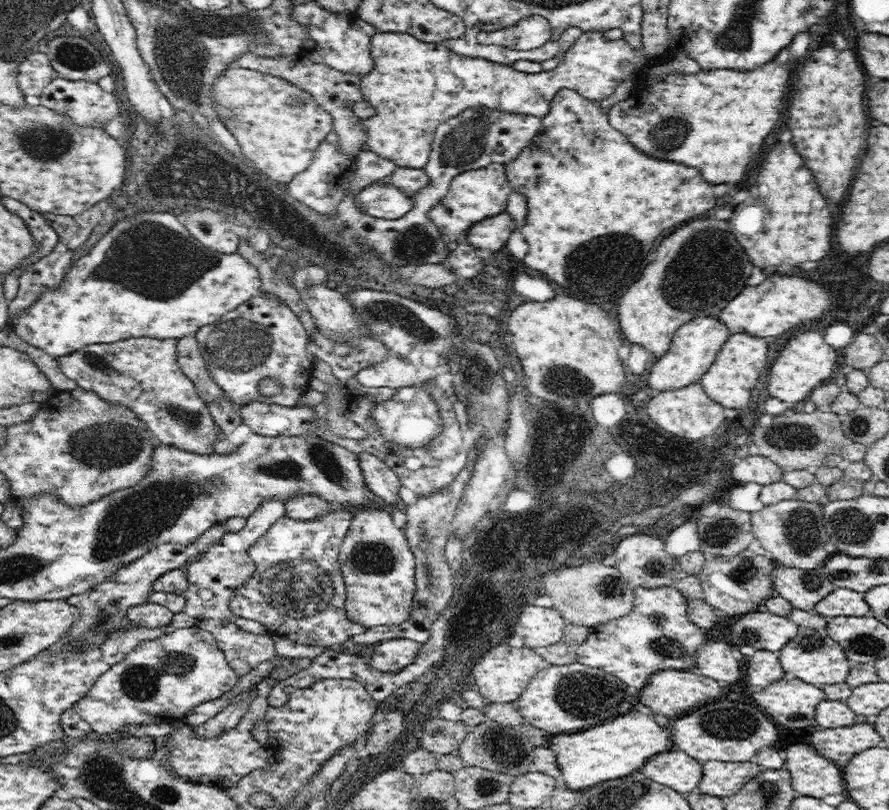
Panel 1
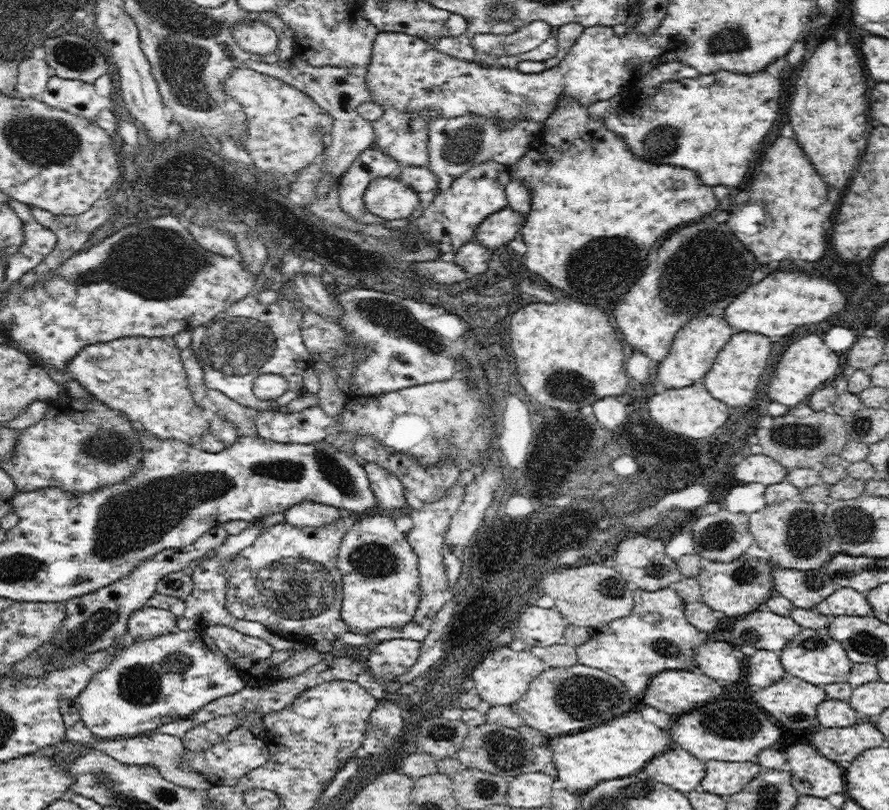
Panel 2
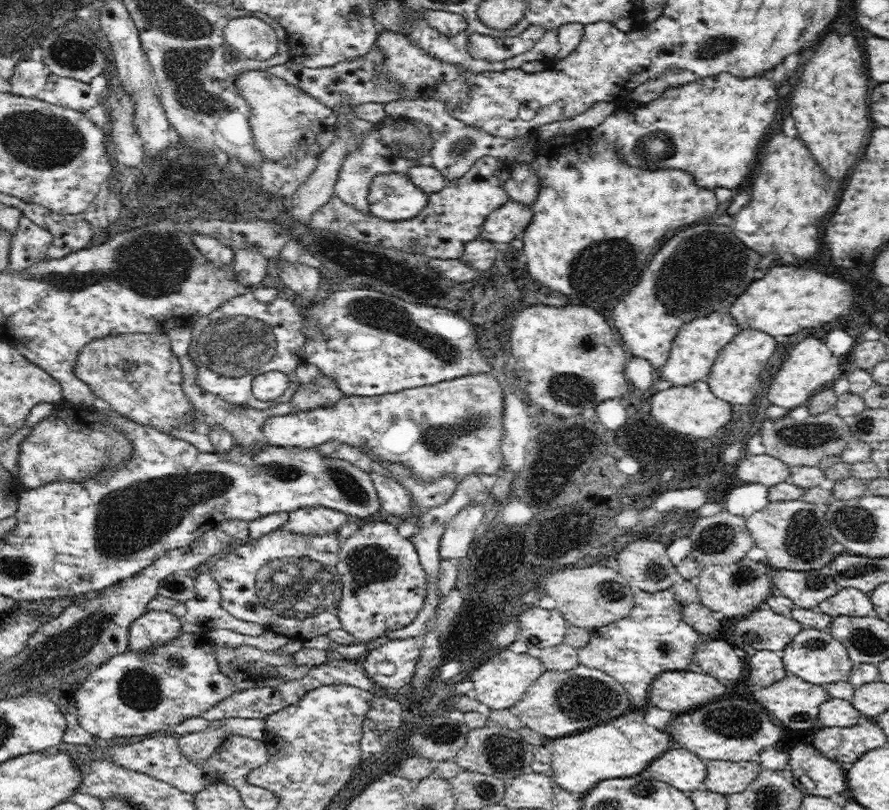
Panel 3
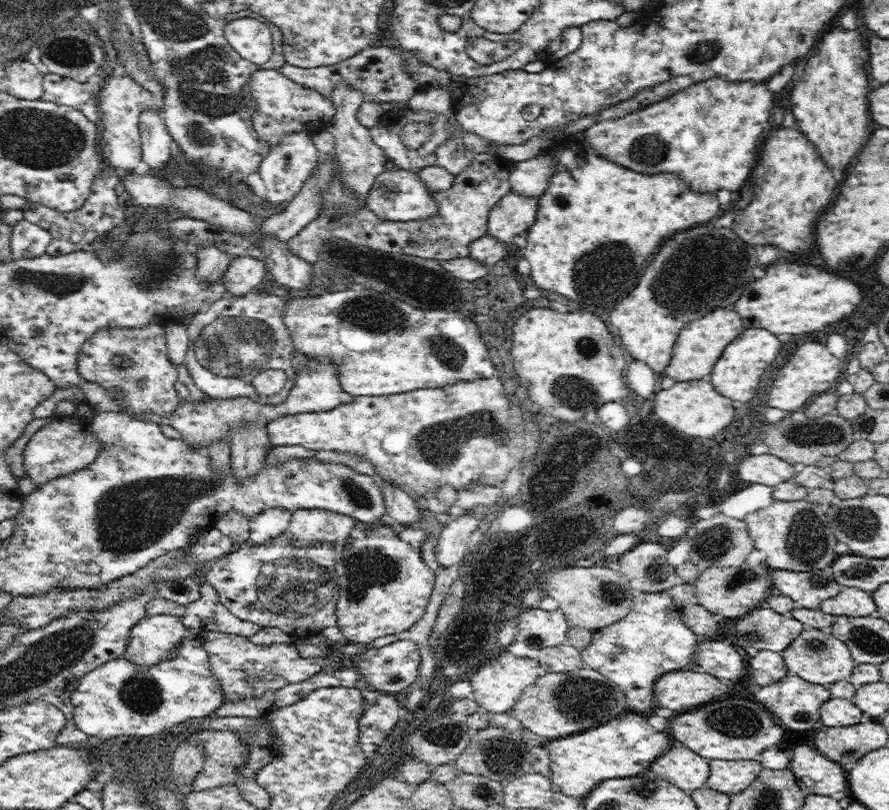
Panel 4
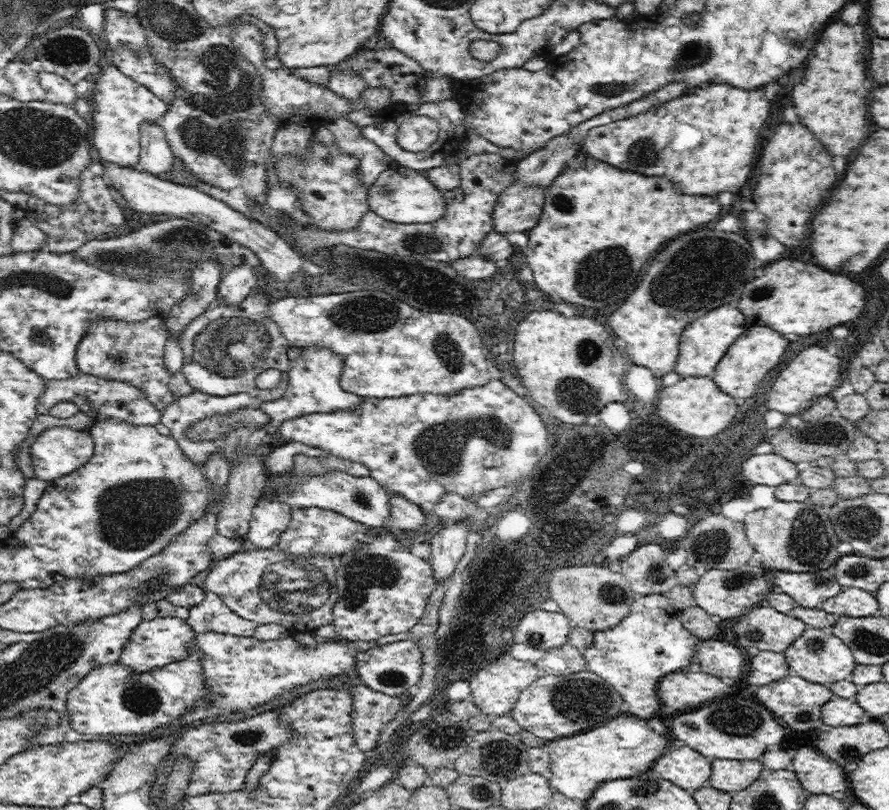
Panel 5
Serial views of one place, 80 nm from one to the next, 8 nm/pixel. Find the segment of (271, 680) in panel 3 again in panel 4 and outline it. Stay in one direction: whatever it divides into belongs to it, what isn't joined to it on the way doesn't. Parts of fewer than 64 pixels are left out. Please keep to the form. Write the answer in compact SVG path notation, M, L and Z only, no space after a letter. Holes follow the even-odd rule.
M202 631L202 645L208 651L212 675L220 681L224 691L224 701L242 700L244 697L261 697L265 692L278 690L283 686L308 680L317 672L337 669L352 663L346 661L334 644L326 644L324 658L306 659L300 657L300 652L294 642L280 644L254 644L242 635L226 632Z

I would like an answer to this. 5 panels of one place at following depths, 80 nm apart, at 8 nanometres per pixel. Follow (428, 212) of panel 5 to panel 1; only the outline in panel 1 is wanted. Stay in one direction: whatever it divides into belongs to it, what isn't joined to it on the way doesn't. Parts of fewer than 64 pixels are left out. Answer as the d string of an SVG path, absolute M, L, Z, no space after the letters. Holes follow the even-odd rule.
M388 183L370 184L356 196L356 204L364 214L374 218L396 220L402 218L414 203L414 197Z

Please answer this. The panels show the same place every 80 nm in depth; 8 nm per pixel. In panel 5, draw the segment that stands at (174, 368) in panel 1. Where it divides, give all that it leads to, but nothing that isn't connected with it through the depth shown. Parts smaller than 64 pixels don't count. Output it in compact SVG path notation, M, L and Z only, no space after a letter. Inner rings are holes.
M156 315L138 322L112 318L96 320L89 324L86 336L78 344L77 371L98 379L126 381L140 389L152 405L162 412L175 398L169 388L173 375L164 363L167 340L168 327L164 319Z

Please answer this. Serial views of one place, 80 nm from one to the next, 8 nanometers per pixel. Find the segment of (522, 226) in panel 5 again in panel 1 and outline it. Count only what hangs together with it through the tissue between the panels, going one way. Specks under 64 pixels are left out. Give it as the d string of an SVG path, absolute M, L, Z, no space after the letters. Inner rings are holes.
M504 210L496 216L488 217L467 230L465 242L487 253L500 250L516 228L516 222Z

